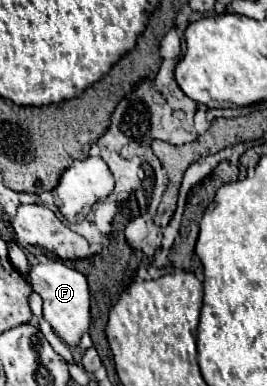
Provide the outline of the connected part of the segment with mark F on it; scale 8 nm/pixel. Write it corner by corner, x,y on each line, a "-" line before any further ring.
47,261
37,263
29,271
29,281
33,293
37,293
43,299
43,319
53,327
53,331
67,343
77,345
81,335
91,325
91,313
89,313
89,289
87,279
77,269
67,267
63,261

